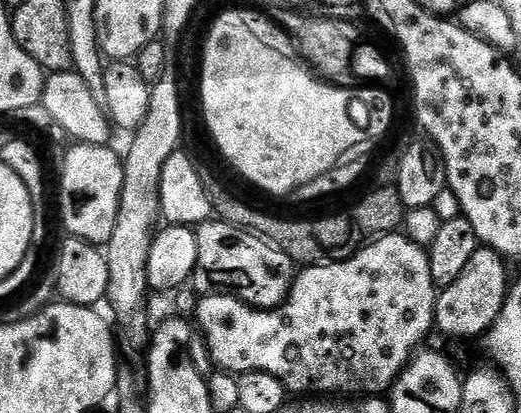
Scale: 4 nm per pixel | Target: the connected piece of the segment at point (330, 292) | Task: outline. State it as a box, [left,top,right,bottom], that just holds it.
[197,233,437,397]

